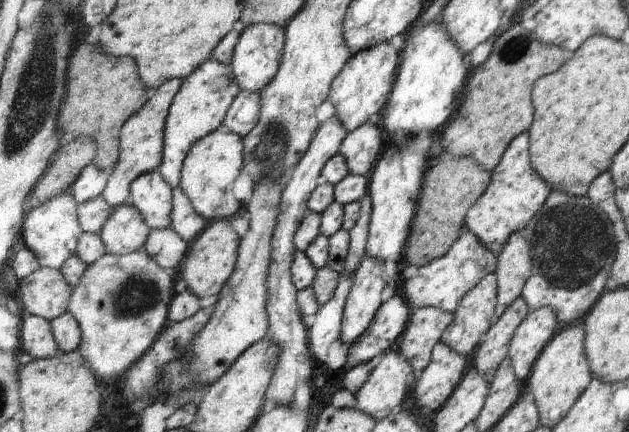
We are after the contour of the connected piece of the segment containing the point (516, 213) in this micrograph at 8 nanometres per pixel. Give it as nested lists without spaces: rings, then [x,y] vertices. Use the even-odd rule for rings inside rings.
[[[528,132],[512,140],[500,164],[492,172],[492,184],[472,206],[466,218],[465,230],[473,231],[497,258],[512,234],[523,230],[540,213],[553,191],[552,186],[533,168],[531,144]]]

